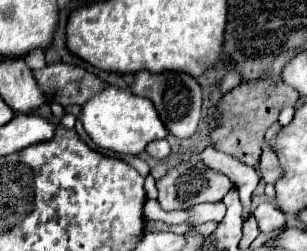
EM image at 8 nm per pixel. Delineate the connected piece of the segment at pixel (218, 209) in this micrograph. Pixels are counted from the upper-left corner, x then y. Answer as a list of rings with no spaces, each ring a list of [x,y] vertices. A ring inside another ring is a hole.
[[[216,202],[216,204],[198,204],[196,208],[186,210],[186,220],[192,218],[194,222],[222,222],[226,214],[226,206],[224,202]]]

